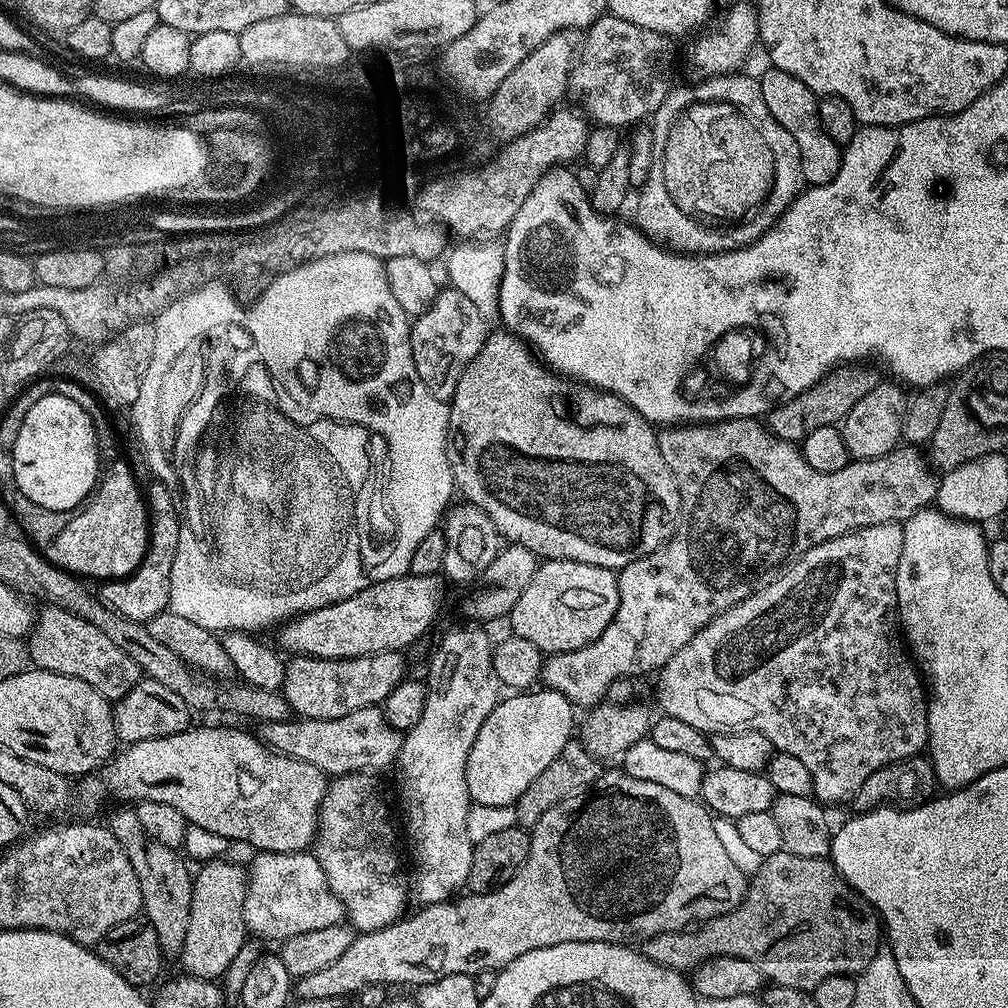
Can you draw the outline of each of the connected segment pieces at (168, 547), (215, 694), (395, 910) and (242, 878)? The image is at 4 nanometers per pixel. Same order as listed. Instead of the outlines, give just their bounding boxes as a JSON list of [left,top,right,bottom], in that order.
[[98,484,182,622],[138,633,290,724],[314,772,410,933],[179,858,248,980]]

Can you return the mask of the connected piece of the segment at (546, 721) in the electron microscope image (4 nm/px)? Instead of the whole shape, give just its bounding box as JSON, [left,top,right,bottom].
[466,688,574,809]

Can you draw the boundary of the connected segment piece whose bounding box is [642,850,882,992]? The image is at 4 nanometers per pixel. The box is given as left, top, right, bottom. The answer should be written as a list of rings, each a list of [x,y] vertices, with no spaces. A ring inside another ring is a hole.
[[[781,850],[761,859],[760,868],[750,876],[748,889],[744,891],[737,908],[703,921],[695,930],[654,934],[643,941],[642,951],[647,960],[681,974],[691,973],[700,964],[719,956],[742,958],[746,962],[754,962],[765,981],[772,983],[773,980],[796,992],[811,992],[818,982],[826,982],[826,978],[831,976],[863,972],[876,957],[881,944],[882,925],[876,909],[869,900],[863,900],[852,891],[852,887],[841,878],[840,871],[832,865],[831,859],[822,856],[802,858]]]

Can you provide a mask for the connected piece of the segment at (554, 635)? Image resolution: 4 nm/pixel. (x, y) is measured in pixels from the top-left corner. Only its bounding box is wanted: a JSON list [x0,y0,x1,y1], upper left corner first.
[510,560,619,654]

